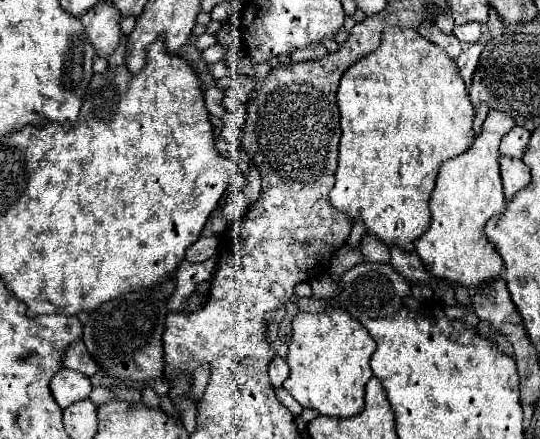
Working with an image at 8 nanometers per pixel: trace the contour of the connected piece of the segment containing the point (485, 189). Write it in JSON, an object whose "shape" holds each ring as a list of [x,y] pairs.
{"shape":[[[489,111],[483,131],[479,137],[475,137],[473,147],[441,165],[429,203],[431,225],[415,241],[415,251],[433,277],[443,277],[463,287],[477,289],[501,275],[503,259],[485,239],[483,227],[489,217],[507,209],[503,183],[499,177],[499,141],[513,127],[515,123],[509,115],[501,111]]]}

